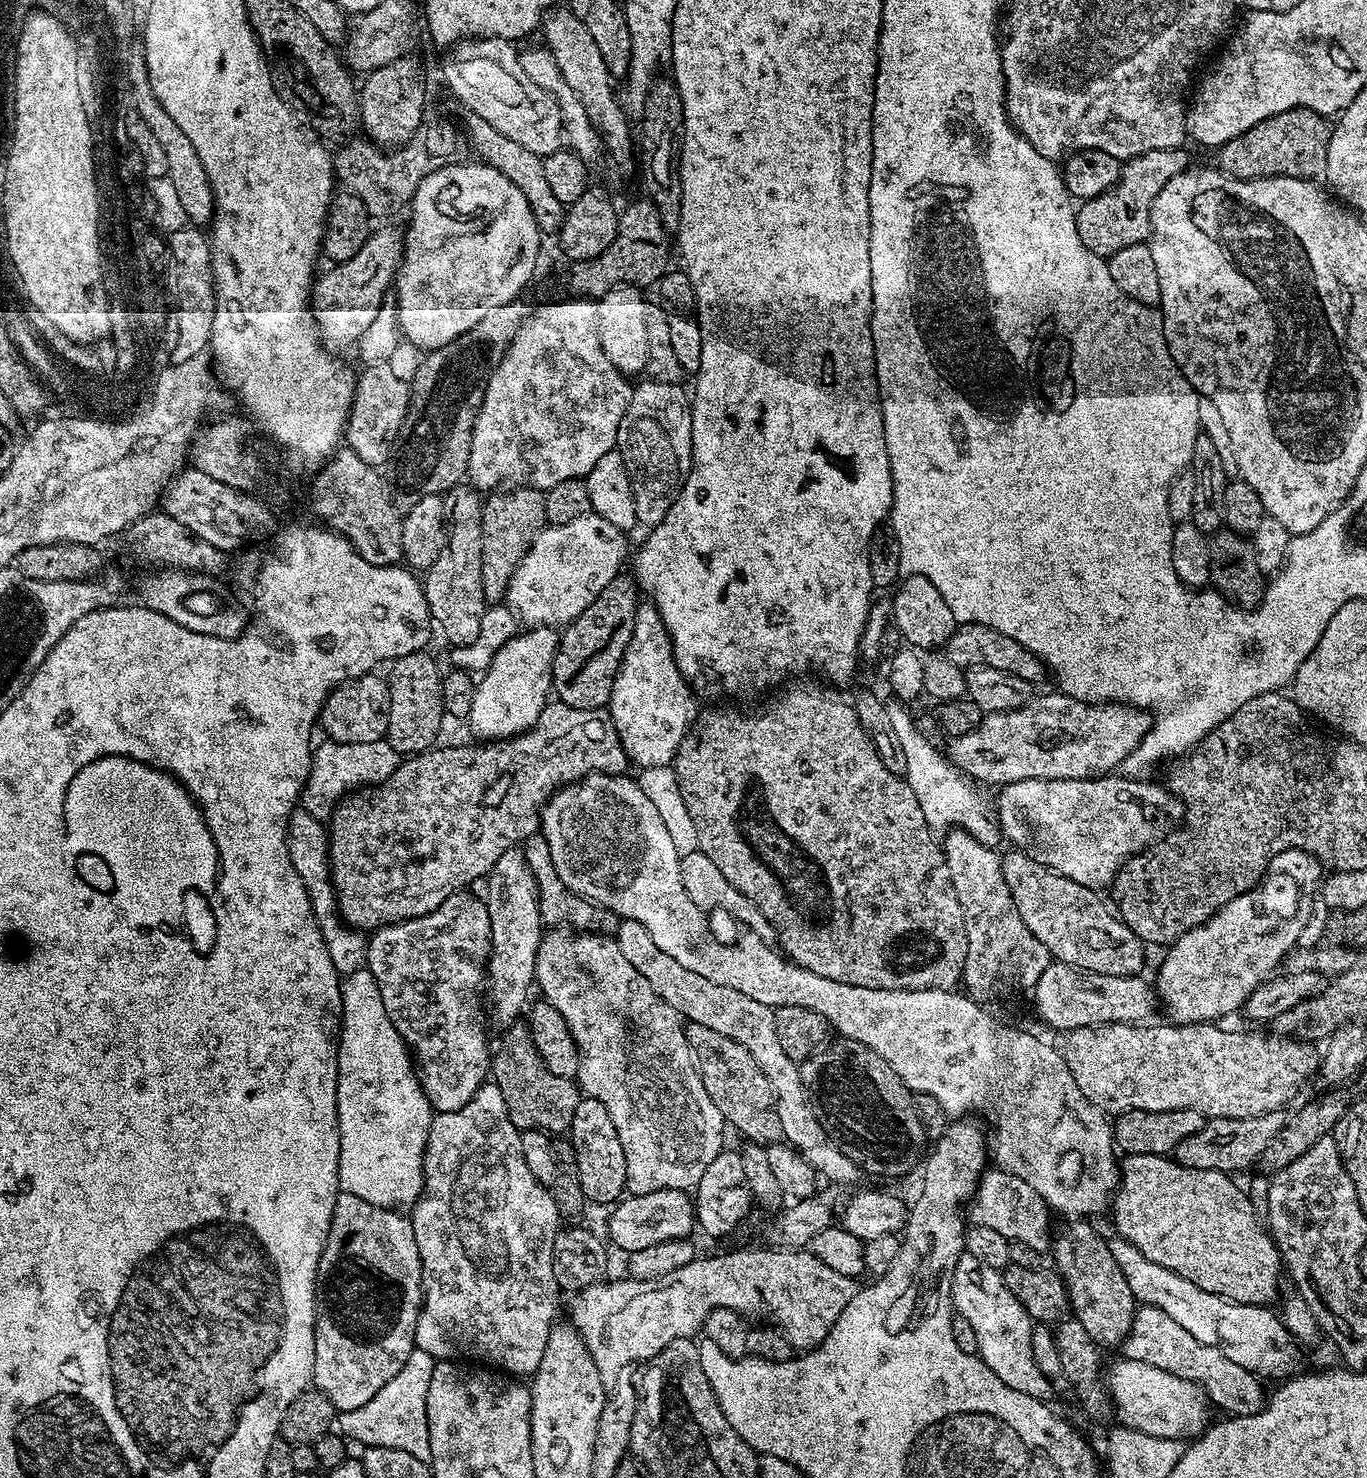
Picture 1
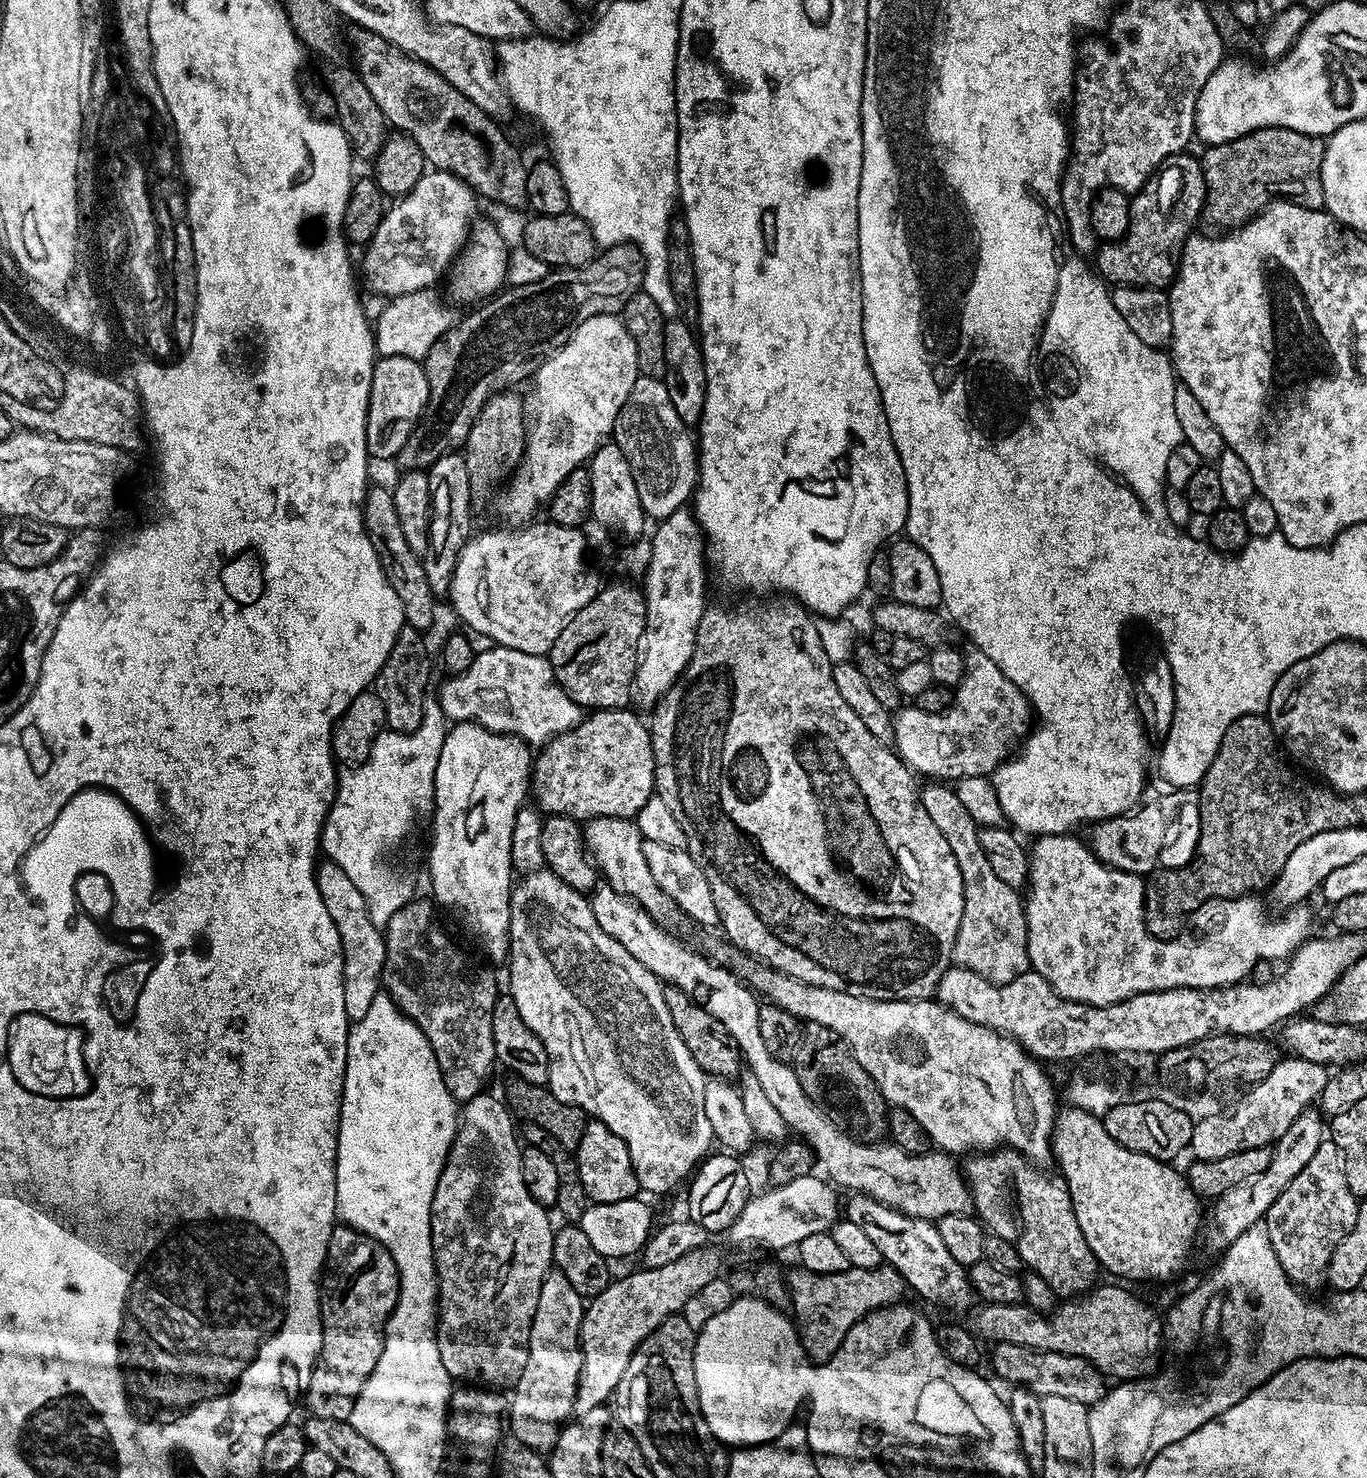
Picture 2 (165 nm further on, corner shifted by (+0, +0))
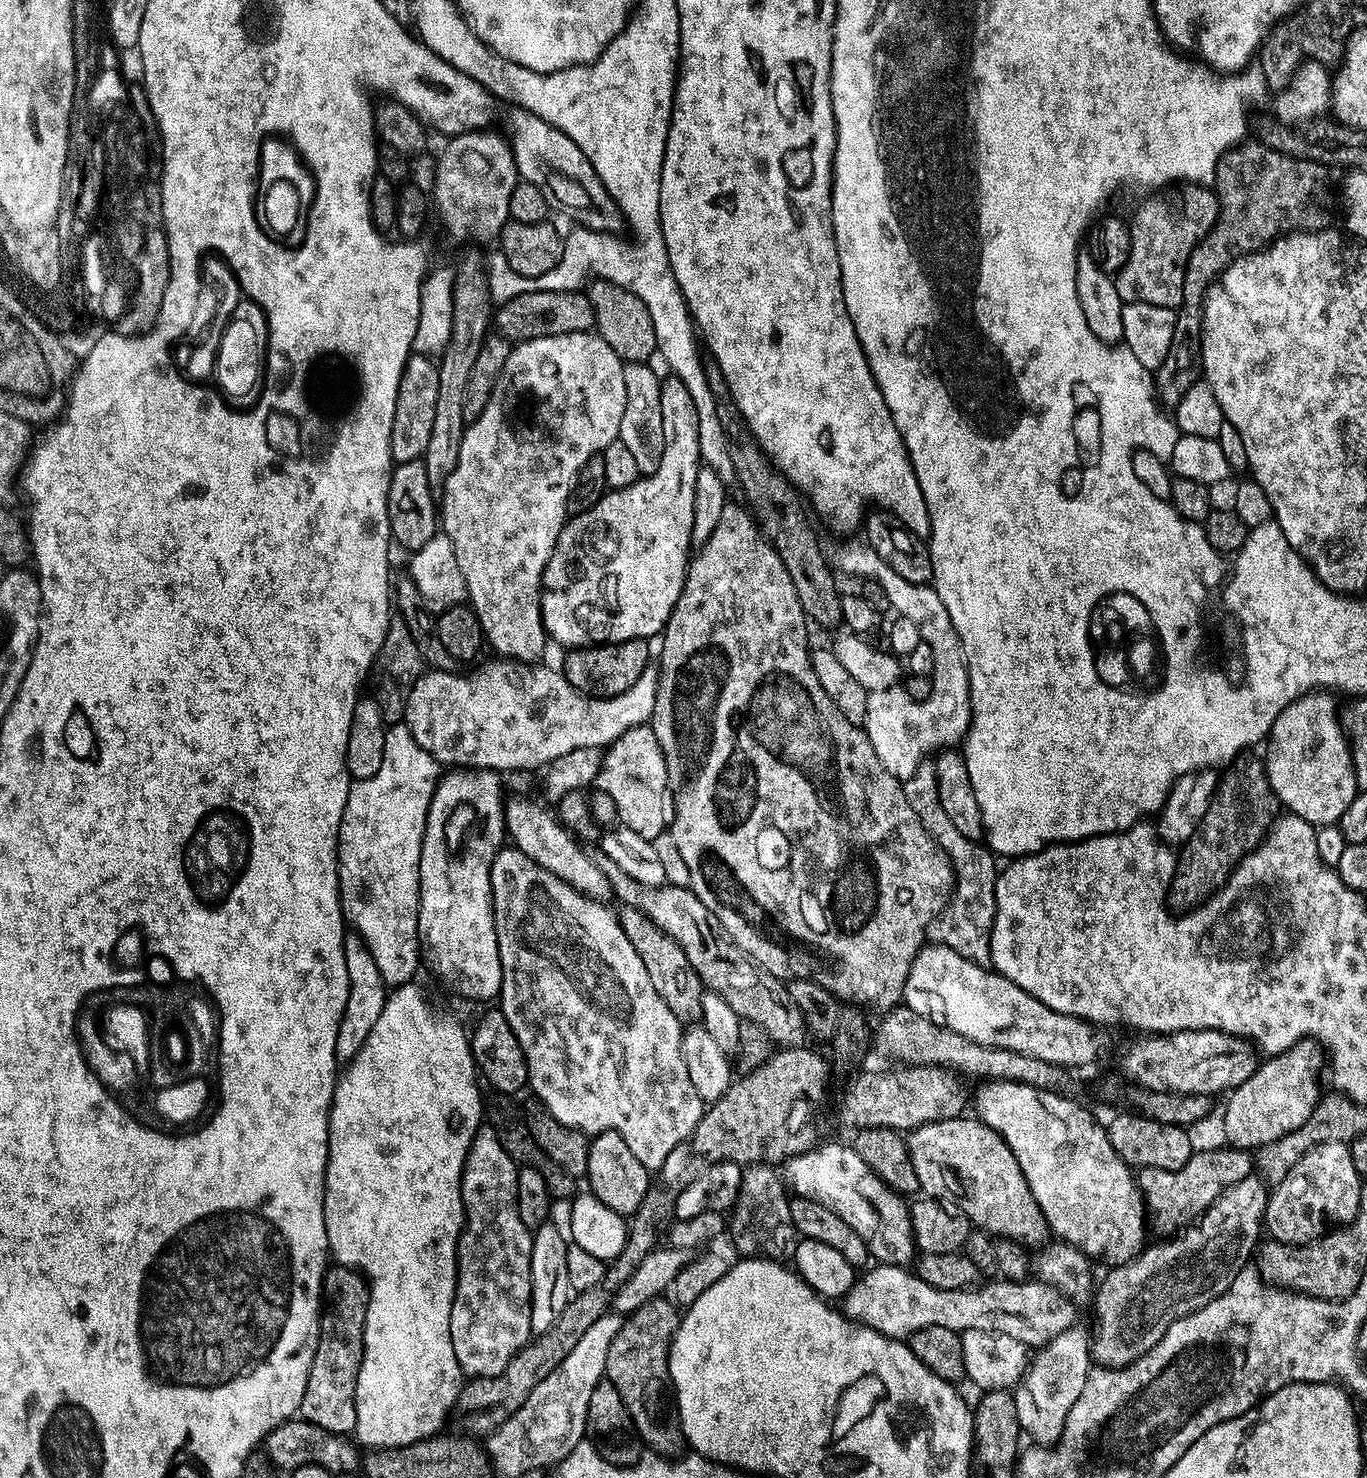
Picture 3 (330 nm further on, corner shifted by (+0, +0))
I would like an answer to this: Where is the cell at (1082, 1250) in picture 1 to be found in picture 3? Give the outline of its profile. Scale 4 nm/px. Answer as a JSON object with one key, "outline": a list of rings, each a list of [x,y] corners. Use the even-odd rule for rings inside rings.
{"outline":[[[979,1118],[964,1120],[929,1120],[928,1123],[911,1129],[906,1140],[908,1161],[912,1164],[914,1174],[920,1183],[920,1192],[933,1200],[945,1200],[958,1206],[962,1214],[977,1229],[1005,1240],[1018,1240],[1025,1246],[1039,1245],[1049,1239],[1048,1223],[1034,1198],[1030,1194],[1030,1186],[1018,1166],[1018,1158],[1010,1150],[1010,1146],[990,1126],[986,1126]]]}

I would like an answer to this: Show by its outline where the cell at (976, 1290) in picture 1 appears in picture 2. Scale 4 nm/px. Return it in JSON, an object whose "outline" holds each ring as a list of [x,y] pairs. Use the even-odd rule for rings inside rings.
{"outline":[[[863,1194],[848,1197],[847,1219],[853,1220],[878,1246],[881,1261],[889,1264],[904,1279],[905,1285],[912,1288],[924,1300],[937,1300],[940,1304],[964,1304],[970,1297],[970,1276],[965,1265],[958,1263],[942,1243],[942,1234],[938,1234],[931,1220],[914,1218],[902,1214],[885,1204]]]}

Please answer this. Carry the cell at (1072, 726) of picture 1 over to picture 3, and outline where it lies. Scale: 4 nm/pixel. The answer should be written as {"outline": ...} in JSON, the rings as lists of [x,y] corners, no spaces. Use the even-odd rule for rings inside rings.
{"outline":[[[856,538],[845,539],[848,540],[845,544],[838,545],[832,554],[830,552],[830,563],[833,569],[837,573],[843,574],[845,572],[846,575],[856,576],[855,578],[860,580],[878,582],[878,586],[882,586],[882,590],[886,590],[888,608],[891,611],[894,610],[893,613],[897,617],[908,618],[911,622],[916,623],[922,640],[929,643],[930,650],[933,651],[932,693],[930,698],[915,700],[910,698],[910,694],[906,694],[903,686],[897,686],[870,692],[866,702],[866,718],[862,725],[864,733],[870,738],[870,742],[874,746],[874,754],[878,754],[878,762],[882,762],[882,766],[886,766],[886,770],[890,770],[890,774],[894,774],[903,782],[914,775],[916,768],[925,758],[931,757],[941,750],[955,749],[968,735],[968,727],[972,721],[968,661],[964,658],[964,651],[960,645],[958,634],[952,629],[950,614],[947,613],[946,606],[942,606],[942,598],[938,598],[935,587],[931,583],[906,582],[906,578],[902,578],[902,574],[890,570],[890,566],[886,566],[886,562],[882,562],[879,554],[872,549],[871,543],[865,542],[863,539],[861,539],[862,541],[852,539]]]}

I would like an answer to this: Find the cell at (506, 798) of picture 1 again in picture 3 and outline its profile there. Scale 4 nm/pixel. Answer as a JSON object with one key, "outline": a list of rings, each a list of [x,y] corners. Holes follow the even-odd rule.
{"outline":[[[639,724],[626,730],[626,734],[608,745],[604,752],[604,765],[596,776],[595,787],[601,788],[612,799],[612,804],[620,815],[619,823],[634,830],[634,834],[655,841],[669,827],[668,767],[662,746],[658,746],[658,738],[648,724]]]}

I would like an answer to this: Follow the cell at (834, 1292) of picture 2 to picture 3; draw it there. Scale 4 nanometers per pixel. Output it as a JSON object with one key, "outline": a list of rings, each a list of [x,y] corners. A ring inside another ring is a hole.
{"outline":[[[877,1263],[872,1267],[865,1276],[863,1273],[854,1281],[852,1289],[843,1296],[842,1311],[854,1323],[873,1328],[884,1336],[907,1338],[926,1326],[946,1326],[958,1333],[966,1330],[1001,1332],[1018,1338],[1023,1344],[1043,1346],[1077,1323],[1073,1301],[1043,1282],[1032,1284],[1000,1278],[997,1284],[988,1282],[988,1285],[962,1290],[938,1290],[922,1282],[915,1271],[899,1264]]]}

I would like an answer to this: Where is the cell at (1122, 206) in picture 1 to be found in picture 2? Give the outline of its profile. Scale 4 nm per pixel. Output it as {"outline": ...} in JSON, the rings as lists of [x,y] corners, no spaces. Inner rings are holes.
{"outline":[[[1188,155],[1170,157],[1151,187],[1131,197],[1132,217],[1124,239],[1105,243],[1095,253],[1095,267],[1109,285],[1164,290],[1176,279],[1178,249],[1192,230],[1184,228],[1194,227],[1196,219],[1201,219],[1208,193],[1200,160]]]}

